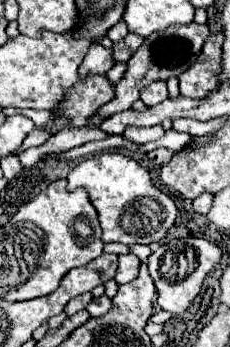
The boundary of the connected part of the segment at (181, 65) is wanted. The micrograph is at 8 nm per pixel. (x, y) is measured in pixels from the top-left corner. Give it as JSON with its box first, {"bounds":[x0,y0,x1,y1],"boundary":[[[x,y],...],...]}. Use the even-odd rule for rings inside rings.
{"bounds":[85,23,209,129],"boundary":[[[197,23],[175,25],[171,29],[165,29],[163,33],[153,33],[151,37],[147,37],[145,43],[139,47],[139,53],[135,53],[135,57],[131,57],[131,61],[127,63],[127,71],[125,71],[123,79],[115,85],[115,99],[105,103],[93,117],[89,117],[85,127],[87,129],[99,127],[101,121],[105,121],[107,117],[111,117],[119,111],[127,111],[131,107],[131,103],[139,99],[139,91],[145,85],[149,85],[151,81],[157,81],[157,79],[167,81],[169,77],[179,77],[183,71],[187,71],[193,65],[193,61],[201,53],[201,47],[207,37],[209,37],[209,27],[197,25]]]}

